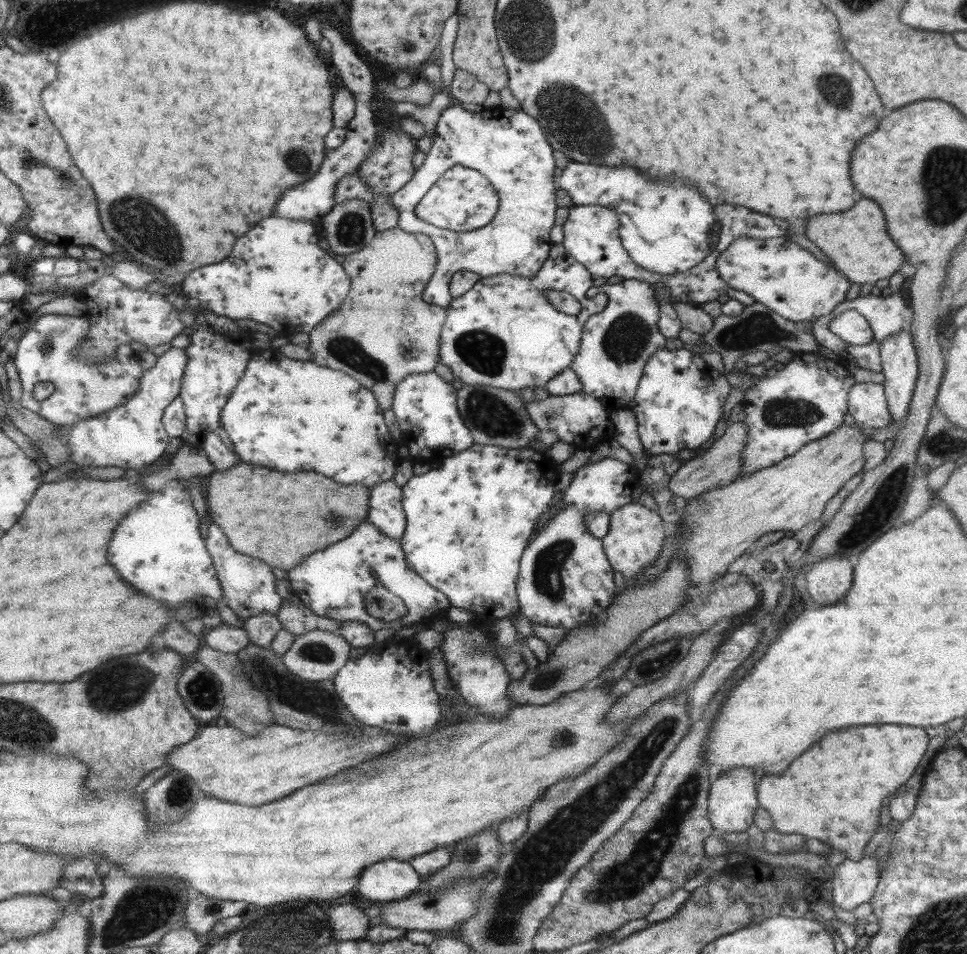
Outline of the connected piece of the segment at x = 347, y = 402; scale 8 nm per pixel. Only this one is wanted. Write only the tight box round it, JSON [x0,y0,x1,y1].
[221,350,402,489]

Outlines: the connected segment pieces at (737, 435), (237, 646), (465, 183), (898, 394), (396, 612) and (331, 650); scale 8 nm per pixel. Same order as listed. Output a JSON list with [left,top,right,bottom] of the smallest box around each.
[[667,422,747,499],[202,622,250,653],[415,165,499,232],[879,330,919,428],[363,585,407,621],[281,630,352,682]]

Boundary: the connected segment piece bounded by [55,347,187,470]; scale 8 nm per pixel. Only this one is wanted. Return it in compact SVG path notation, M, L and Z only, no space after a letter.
M171 347L157 358L152 369L143 371L139 389L130 400L76 424L55 424L57 433L68 443L69 460L77 466L117 466L124 470L140 470L161 458L171 439L161 420L165 408L179 396L186 358L185 349Z

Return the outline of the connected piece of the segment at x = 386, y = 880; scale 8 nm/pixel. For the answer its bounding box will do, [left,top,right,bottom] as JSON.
[356,858,421,904]

